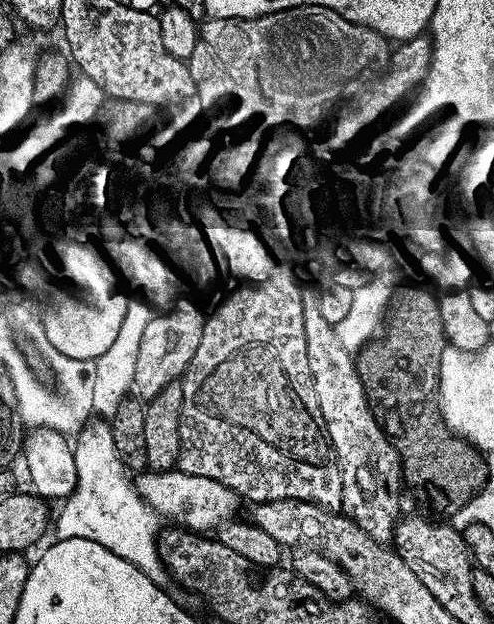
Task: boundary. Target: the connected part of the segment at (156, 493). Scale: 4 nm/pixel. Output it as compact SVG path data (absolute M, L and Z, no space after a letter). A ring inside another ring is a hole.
M143 471L134 478L133 484L137 492L143 496L143 502L154 513L158 513L160 518L167 520L168 517L171 520L168 522L200 535L218 530L220 525L232 520L238 514L235 512L241 504L239 494L225 487L220 481L205 479L201 475L189 475L178 471Z

